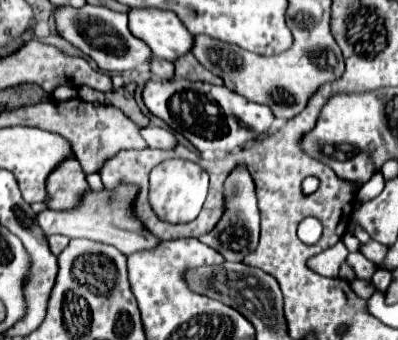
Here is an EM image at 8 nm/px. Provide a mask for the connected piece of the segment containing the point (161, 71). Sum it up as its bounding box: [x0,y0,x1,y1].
[149,57,175,79]

